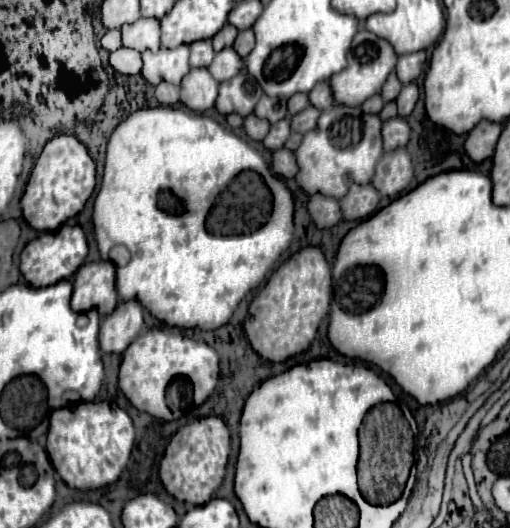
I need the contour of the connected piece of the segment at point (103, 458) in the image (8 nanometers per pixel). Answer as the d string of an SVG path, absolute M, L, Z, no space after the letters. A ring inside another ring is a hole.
M114 401L78 403L54 411L50 417L46 451L56 473L68 487L98 489L120 479L134 445L134 425L124 409Z

